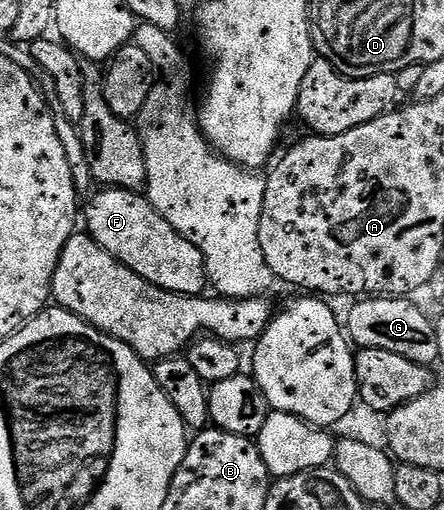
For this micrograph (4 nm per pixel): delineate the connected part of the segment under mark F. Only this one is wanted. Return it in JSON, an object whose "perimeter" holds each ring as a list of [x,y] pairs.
{"perimeter":[[[102,187],[97,191],[99,193],[95,192],[89,198],[91,201],[87,205],[85,202],[84,205],[84,229],[96,244],[104,247],[104,251],[108,251],[108,255],[118,258],[119,263],[128,267],[128,271],[136,271],[136,275],[140,275],[140,279],[144,279],[164,291],[172,291],[182,297],[197,297],[207,292],[206,264],[204,255],[200,255],[200,247],[188,243],[188,239],[184,239],[184,235],[180,235],[180,231],[176,231],[176,227],[172,227],[172,223],[168,223],[168,219],[164,219],[164,215],[160,215],[150,206],[150,200],[146,196],[132,190],[115,188]]]}

